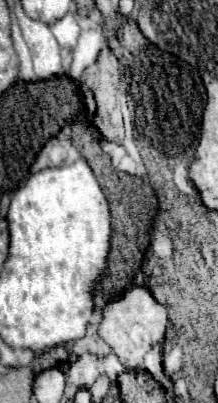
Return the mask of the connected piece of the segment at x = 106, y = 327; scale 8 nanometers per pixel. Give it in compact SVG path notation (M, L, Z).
M133 286L131 290L123 292L123 296L115 302L107 302L101 306L95 306L95 312L101 314L99 322L99 336L113 348L117 358L127 366L127 370L137 370L143 366L143 356L149 352L151 344L155 340L161 340L165 336L167 326L167 308L161 306L147 286Z

